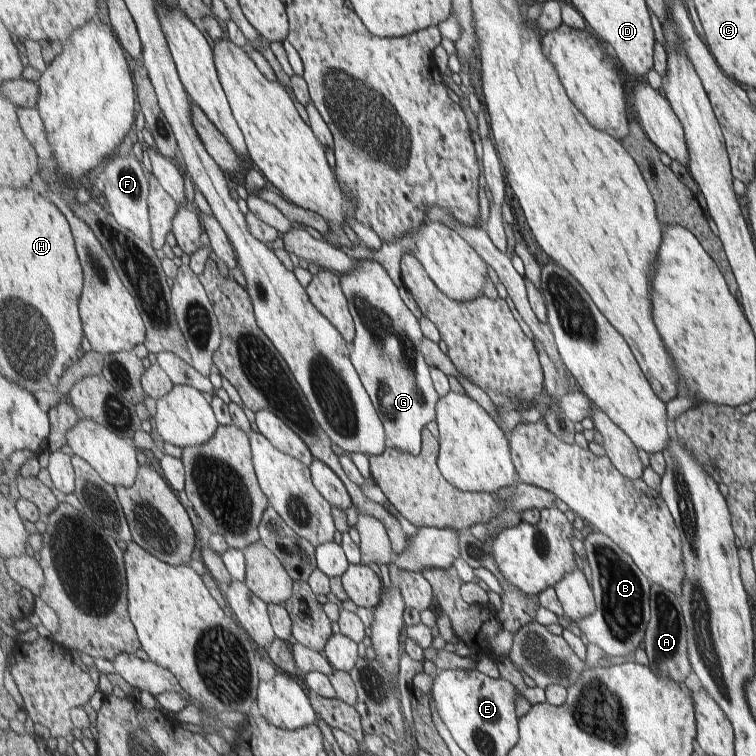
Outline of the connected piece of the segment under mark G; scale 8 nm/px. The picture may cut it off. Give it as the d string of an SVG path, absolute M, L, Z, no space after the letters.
M359 258L356 267L340 277L356 322L352 361L376 409L380 411L388 434L387 446L418 455L422 451L422 430L436 420L436 406L441 396L434 385L431 367L425 363L425 358L421 362L423 368L419 368L419 364L409 362L405 342L393 330L391 318L385 312L381 312L385 310L387 302L391 308L393 298L401 298L399 285L389 271L373 258Z

